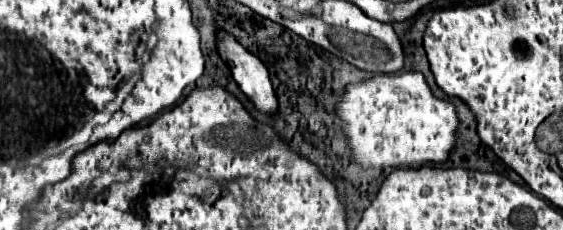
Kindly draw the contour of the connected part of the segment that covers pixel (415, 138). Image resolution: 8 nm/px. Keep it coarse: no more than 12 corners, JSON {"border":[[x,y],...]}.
{"border":[[419,72],[347,86],[365,168],[445,162],[459,124]]}

